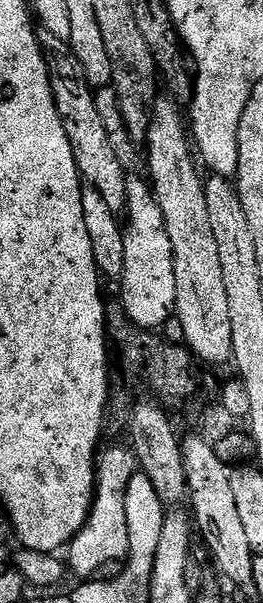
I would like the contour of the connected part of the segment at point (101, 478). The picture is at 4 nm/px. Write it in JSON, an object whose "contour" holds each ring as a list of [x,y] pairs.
{"contour":[[[127,445],[112,446],[99,455],[96,469],[96,496],[92,499],[92,511],[88,519],[66,547],[66,566],[80,577],[88,580],[111,562],[123,563],[130,548],[130,532],[126,524],[126,484],[138,472],[136,453]]]}

